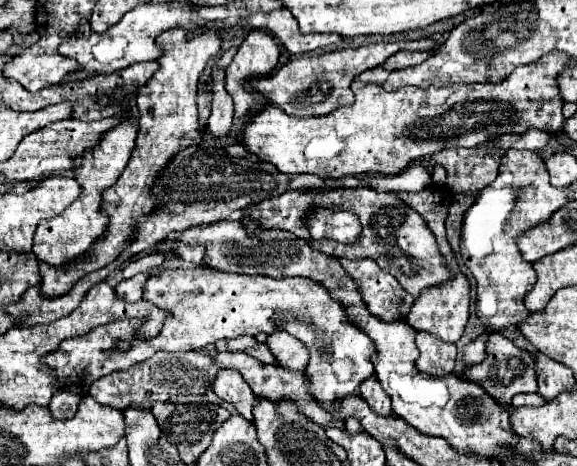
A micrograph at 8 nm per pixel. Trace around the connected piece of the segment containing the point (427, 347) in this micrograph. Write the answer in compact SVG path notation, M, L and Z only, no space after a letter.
M424 331L416 335L416 345L420 349L420 357L416 361L418 371L434 375L448 375L454 371L456 345L442 343L438 337L426 335Z

